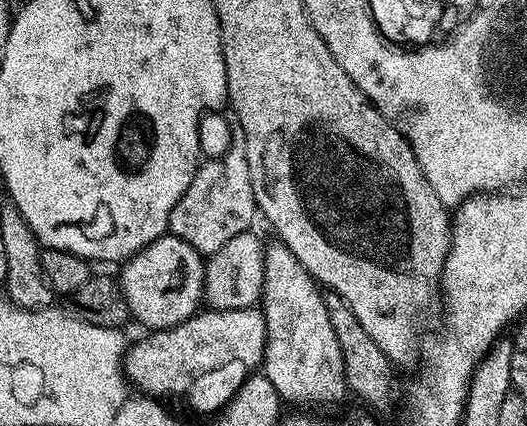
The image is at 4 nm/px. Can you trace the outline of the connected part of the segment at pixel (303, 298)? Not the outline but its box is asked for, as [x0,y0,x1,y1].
[260,241,348,403]

